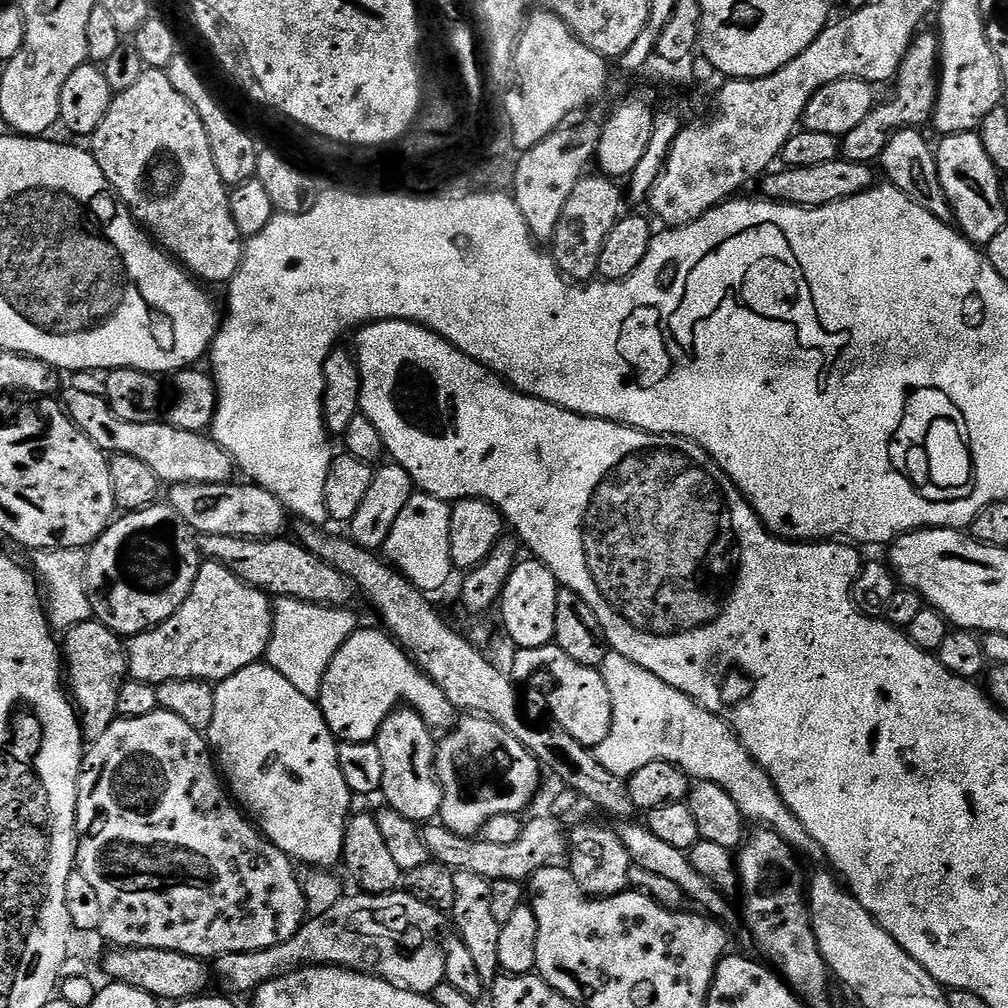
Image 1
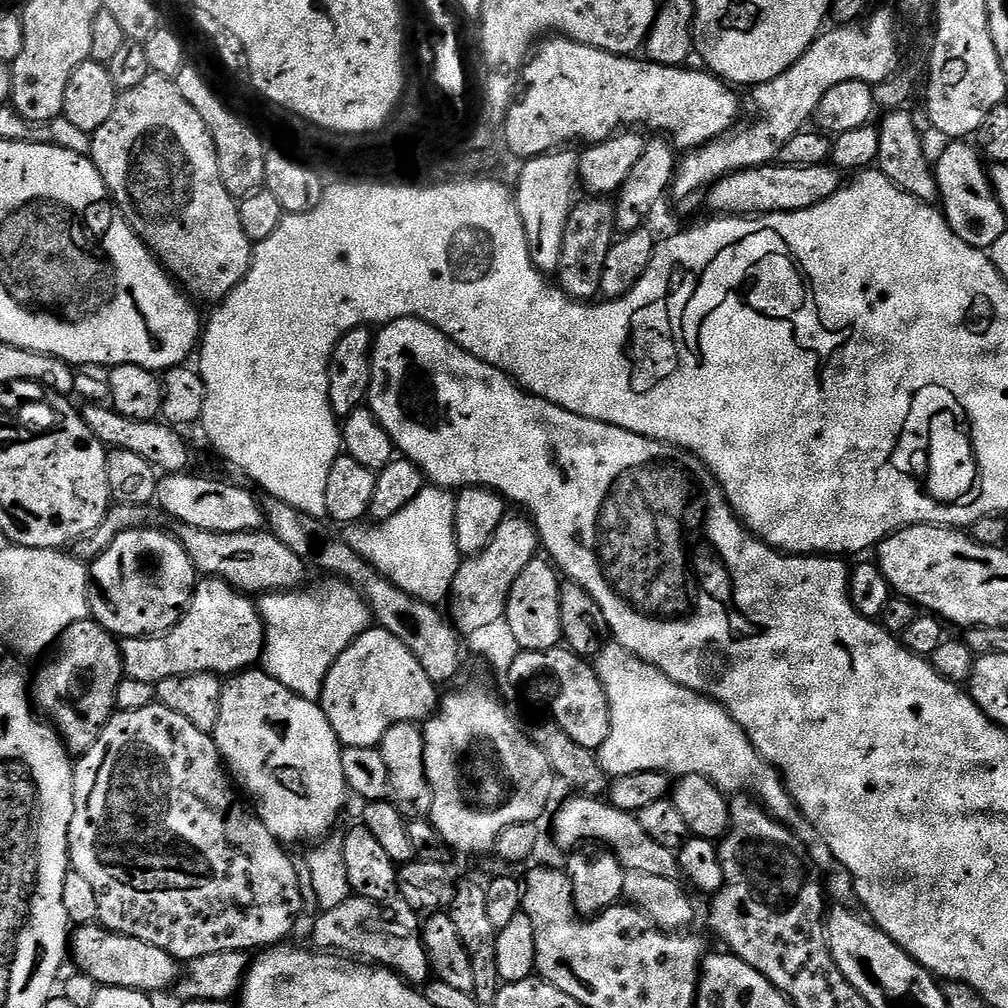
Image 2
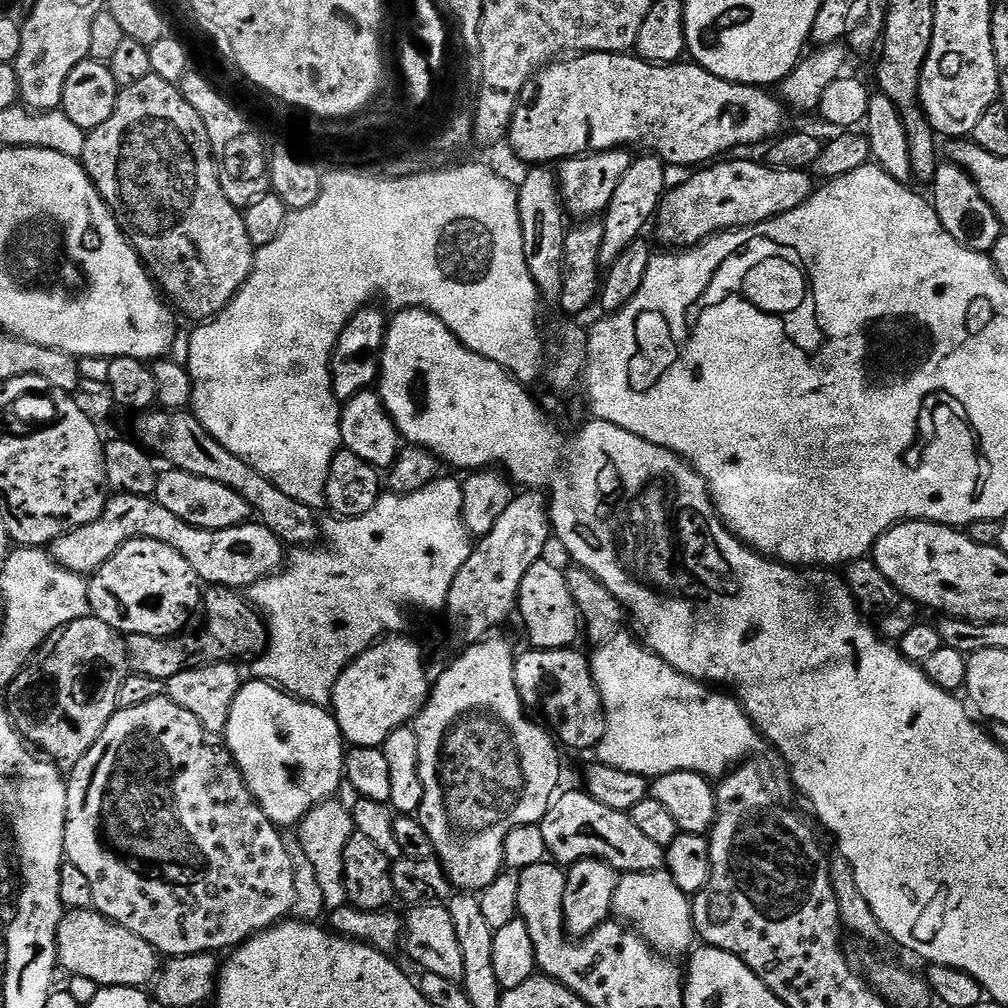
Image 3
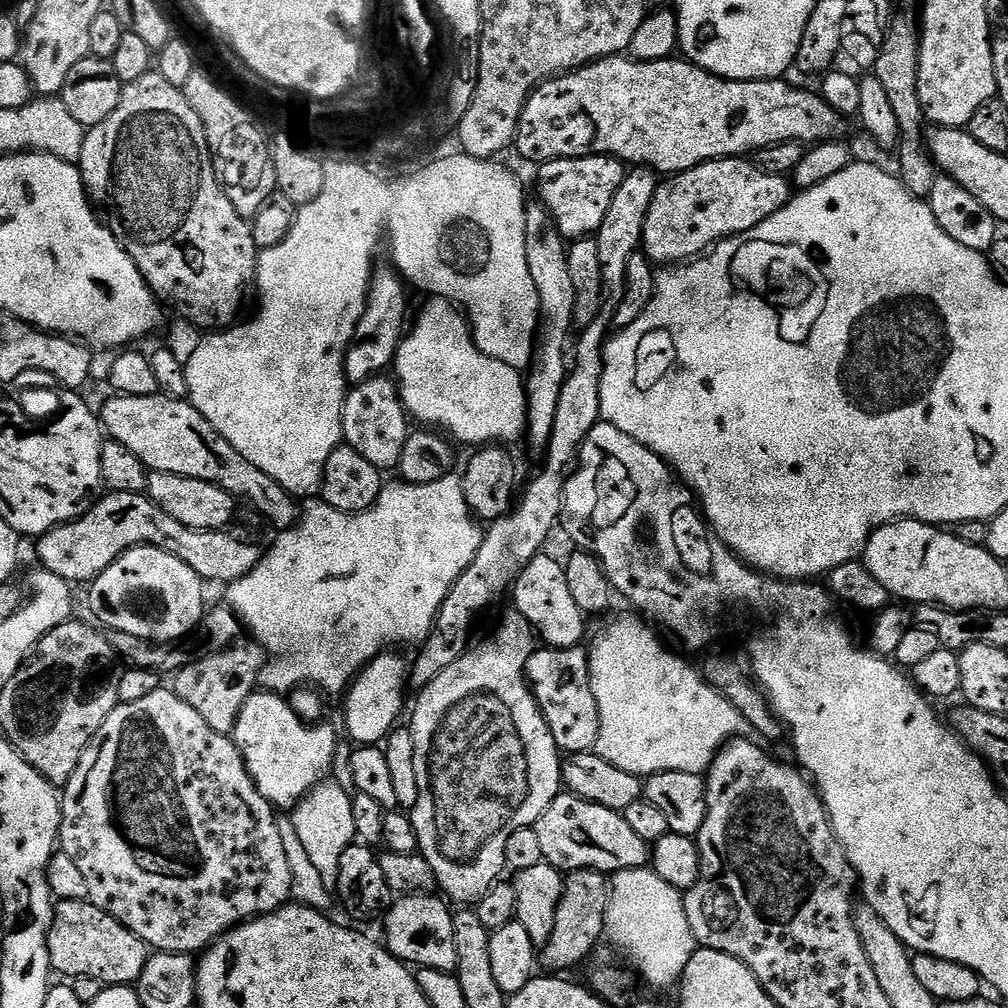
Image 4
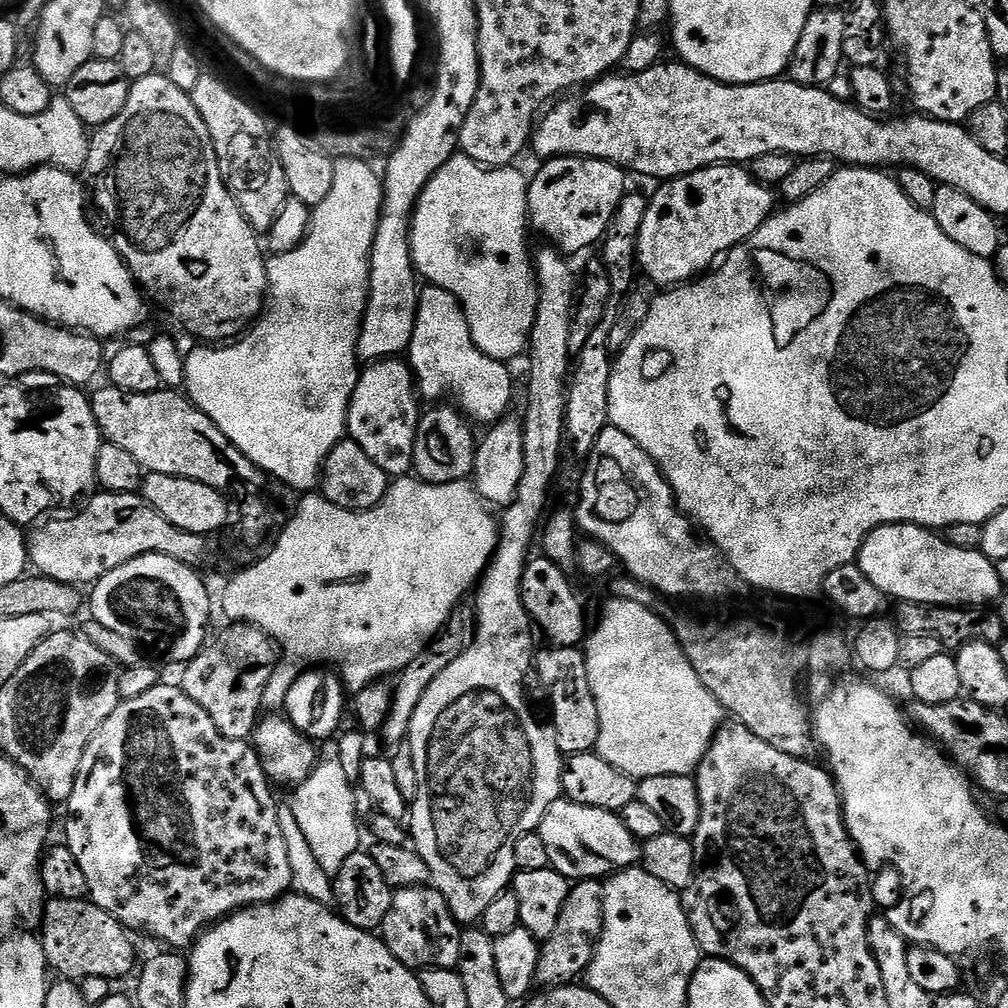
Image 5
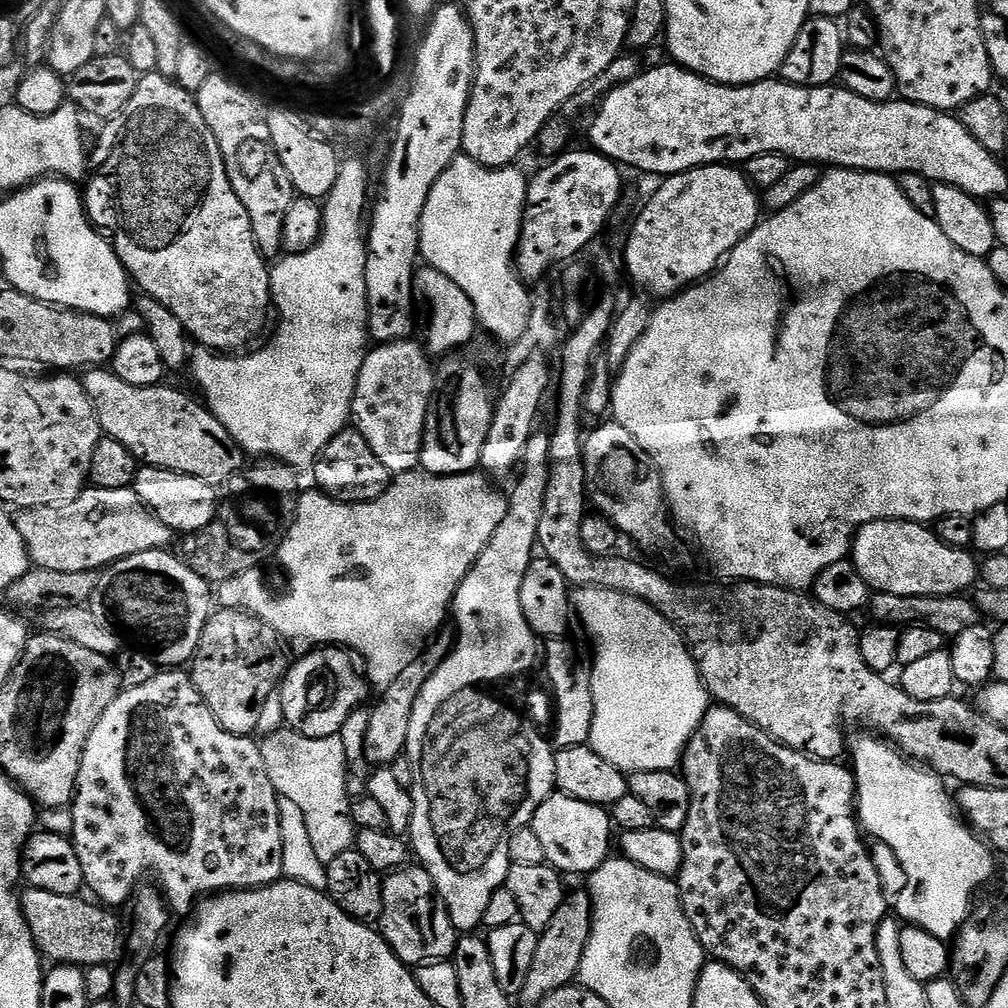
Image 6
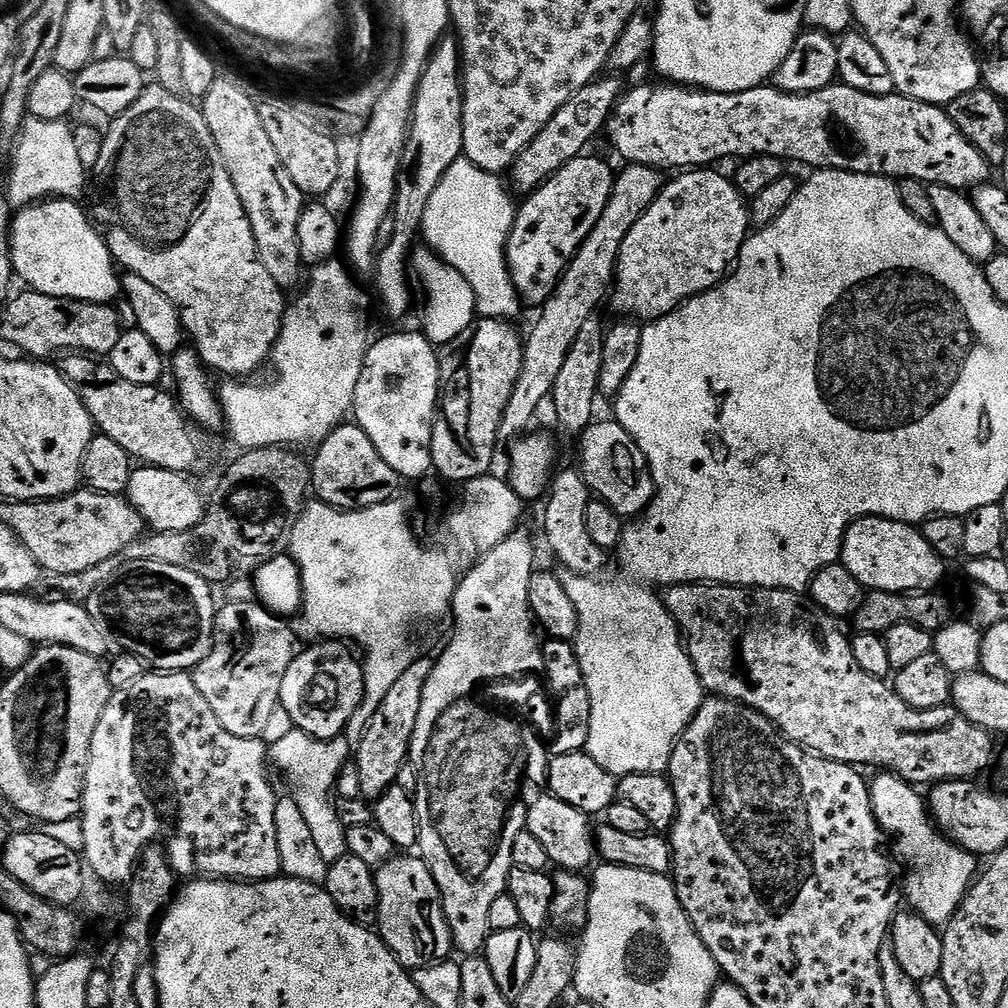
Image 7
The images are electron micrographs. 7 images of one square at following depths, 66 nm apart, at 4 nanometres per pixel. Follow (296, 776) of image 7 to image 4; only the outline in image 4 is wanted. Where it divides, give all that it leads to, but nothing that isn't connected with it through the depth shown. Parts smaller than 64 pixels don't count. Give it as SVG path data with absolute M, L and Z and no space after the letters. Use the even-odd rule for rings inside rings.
M330 781L316 785L293 809L292 819L310 862L317 867L326 886L333 889L337 882L338 865L349 846L355 843L357 835L351 793Z

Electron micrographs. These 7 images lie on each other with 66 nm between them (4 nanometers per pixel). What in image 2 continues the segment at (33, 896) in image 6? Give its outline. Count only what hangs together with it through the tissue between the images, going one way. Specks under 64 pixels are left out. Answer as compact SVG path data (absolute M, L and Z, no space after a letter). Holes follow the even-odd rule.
M99 923L77 927L70 936L70 956L76 967L94 978L97 986L106 988L129 988L135 992L157 994L175 989L182 976L181 961L174 959L166 950L150 946L138 938L123 936L101 926Z

